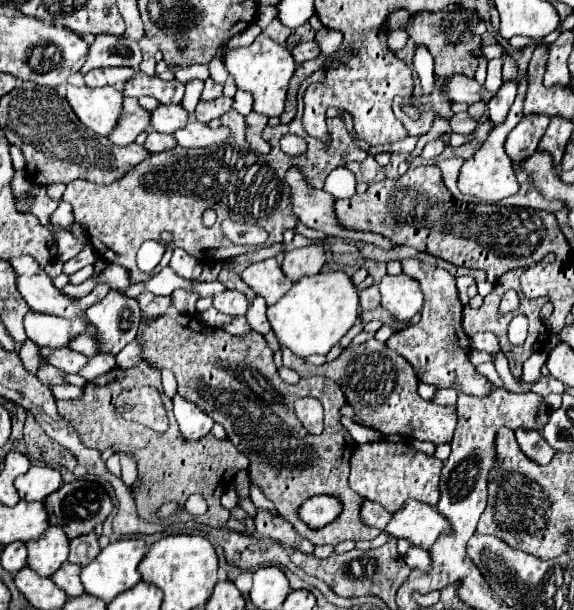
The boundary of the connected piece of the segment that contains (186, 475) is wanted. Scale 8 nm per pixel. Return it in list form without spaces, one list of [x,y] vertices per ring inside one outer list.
[[[144,363],[144,367],[138,365],[132,371],[130,381],[128,381],[128,377],[124,377],[122,383],[120,383],[120,369],[116,367],[116,369],[100,375],[98,379],[90,381],[84,387],[84,395],[80,399],[58,401],[58,411],[62,417],[66,417],[72,423],[72,427],[80,435],[80,441],[86,447],[94,447],[94,449],[104,451],[108,445],[114,443],[118,447],[118,451],[128,451],[128,453],[136,455],[138,479],[134,485],[134,499],[136,499],[140,519],[154,521],[154,523],[168,523],[168,521],[156,519],[156,509],[160,505],[164,505],[168,501],[184,503],[192,493],[200,493],[210,505],[210,513],[202,515],[204,525],[224,527],[226,521],[230,519],[230,511],[220,505],[220,495],[230,485],[236,471],[248,467],[248,457],[244,453],[240,453],[230,443],[230,439],[216,439],[214,435],[212,435],[212,441],[210,439],[198,439],[198,441],[184,439],[184,435],[180,435],[180,429],[176,427],[176,419],[172,415],[172,401],[170,401],[170,397],[166,397],[166,393],[162,393],[164,405],[166,405],[166,411],[170,417],[170,429],[166,433],[156,433],[156,431],[152,431],[140,423],[132,423],[132,421],[122,419],[116,413],[116,405],[114,405],[118,391],[128,389],[130,383],[140,385],[142,381],[146,385],[154,385],[156,389],[162,389],[160,373],[152,371],[146,363]]]

